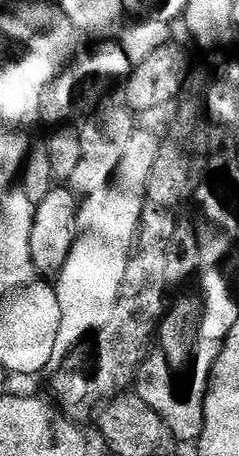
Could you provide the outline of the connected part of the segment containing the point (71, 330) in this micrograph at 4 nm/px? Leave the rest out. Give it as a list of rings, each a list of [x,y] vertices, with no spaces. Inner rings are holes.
[[[144,128],[137,129],[136,133],[132,135],[130,144],[126,144],[122,164],[118,164],[112,181],[98,192],[87,195],[79,203],[80,211],[76,217],[74,248],[54,282],[58,304],[62,312],[62,324],[58,328],[58,340],[54,340],[54,356],[50,356],[49,371],[55,372],[64,362],[64,357],[85,341],[90,332],[99,330],[104,319],[110,316],[110,312],[114,312],[122,276],[126,272],[126,264],[134,249],[134,235],[140,229],[140,217],[146,200],[146,180],[150,180],[150,168],[154,168],[157,145],[158,138],[155,138],[150,131],[144,130]]]

